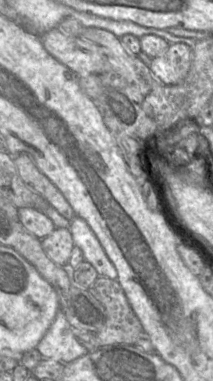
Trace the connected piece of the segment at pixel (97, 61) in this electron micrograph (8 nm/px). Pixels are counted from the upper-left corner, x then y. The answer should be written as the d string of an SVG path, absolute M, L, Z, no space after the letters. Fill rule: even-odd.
M54 28L40 36L45 50L76 75L100 75L104 71L104 52L95 43L65 35Z

